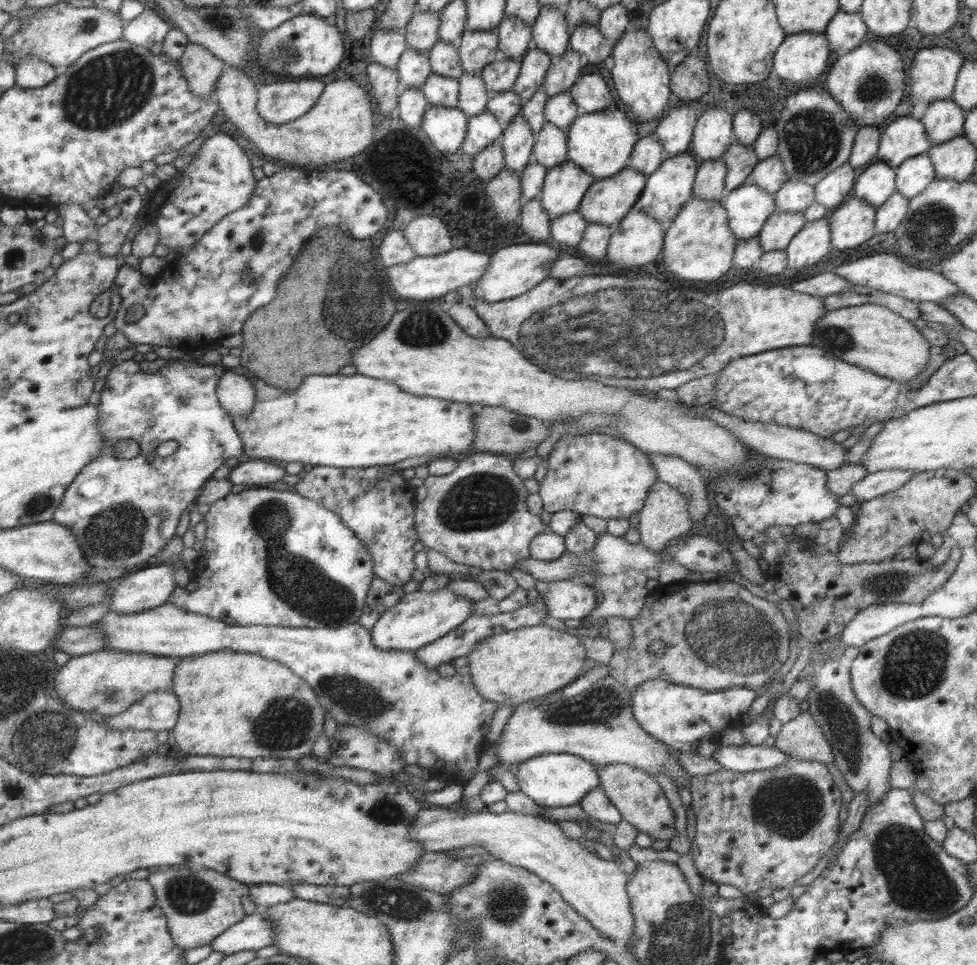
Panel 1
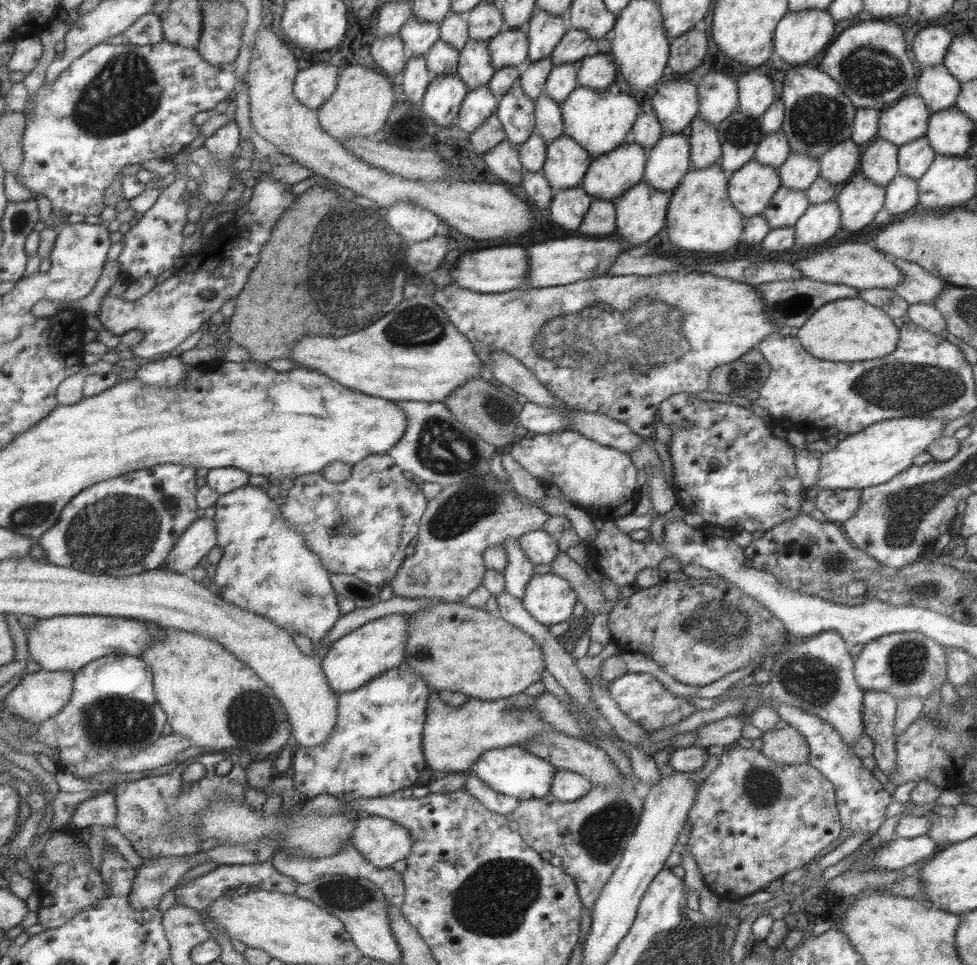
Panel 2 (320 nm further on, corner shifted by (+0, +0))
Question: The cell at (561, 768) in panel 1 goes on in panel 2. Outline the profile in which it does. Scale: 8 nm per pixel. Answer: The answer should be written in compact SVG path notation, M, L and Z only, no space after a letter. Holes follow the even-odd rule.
M508 746L482 752L465 773L474 774L485 786L499 794L524 801L538 799L549 793L550 780L556 770L557 767L520 746Z

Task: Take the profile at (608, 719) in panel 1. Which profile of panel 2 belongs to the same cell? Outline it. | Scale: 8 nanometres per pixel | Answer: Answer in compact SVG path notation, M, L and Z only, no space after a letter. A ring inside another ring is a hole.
M435 691L429 692L425 724L421 732L422 755L426 766L439 775L467 772L482 752L494 748L520 746L535 734L551 732L553 727L545 723L534 710L535 697L535 694L531 696L521 692L497 700L469 698L458 707L452 707L442 703Z

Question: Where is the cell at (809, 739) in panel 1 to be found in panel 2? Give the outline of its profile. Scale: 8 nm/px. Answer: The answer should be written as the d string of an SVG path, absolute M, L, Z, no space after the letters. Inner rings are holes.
M781 725L774 730L766 731L761 736L760 753L773 762L784 765L797 765L808 762L809 749L799 731Z

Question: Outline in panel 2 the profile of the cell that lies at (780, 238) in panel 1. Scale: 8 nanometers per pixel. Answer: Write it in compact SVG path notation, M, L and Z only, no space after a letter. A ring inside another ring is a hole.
M780 185L777 192L769 199L762 215L771 229L780 226L794 226L808 206L809 201L804 192Z

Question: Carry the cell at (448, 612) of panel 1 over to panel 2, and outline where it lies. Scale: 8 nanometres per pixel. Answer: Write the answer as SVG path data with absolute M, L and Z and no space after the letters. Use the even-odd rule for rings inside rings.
M394 613L371 620L353 632L334 640L325 657L320 660L320 669L329 688L334 693L349 692L360 688L362 684L390 668L401 667L405 660L406 634L407 616Z

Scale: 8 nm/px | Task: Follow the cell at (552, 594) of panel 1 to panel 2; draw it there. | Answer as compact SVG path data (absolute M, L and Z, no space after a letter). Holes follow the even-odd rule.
M551 572L533 573L520 600L523 609L547 627L573 617L573 606L577 601L572 586Z

